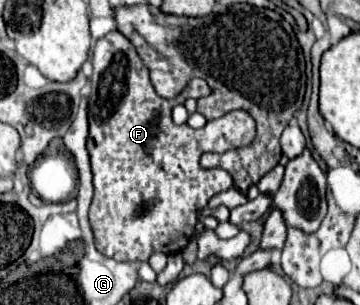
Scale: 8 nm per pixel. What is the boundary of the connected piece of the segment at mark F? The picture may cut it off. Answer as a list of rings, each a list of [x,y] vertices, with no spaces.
[[[118,30],[106,34],[96,42],[92,52],[92,66],[92,92],[88,98],[88,154],[94,184],[94,198],[90,204],[90,228],[94,232],[96,248],[104,256],[118,262],[148,262],[154,252],[176,254],[192,238],[198,216],[202,208],[208,206],[208,200],[234,184],[232,176],[222,168],[204,170],[200,166],[200,156],[204,152],[226,152],[250,144],[256,136],[254,118],[244,110],[234,110],[219,119],[207,121],[205,126],[199,129],[188,124],[174,124],[172,108],[176,104],[182,104],[186,98],[198,100],[208,96],[212,88],[206,84],[206,80],[192,78],[176,100],[160,98],[154,92],[148,68],[136,54],[132,42],[124,38]]]

